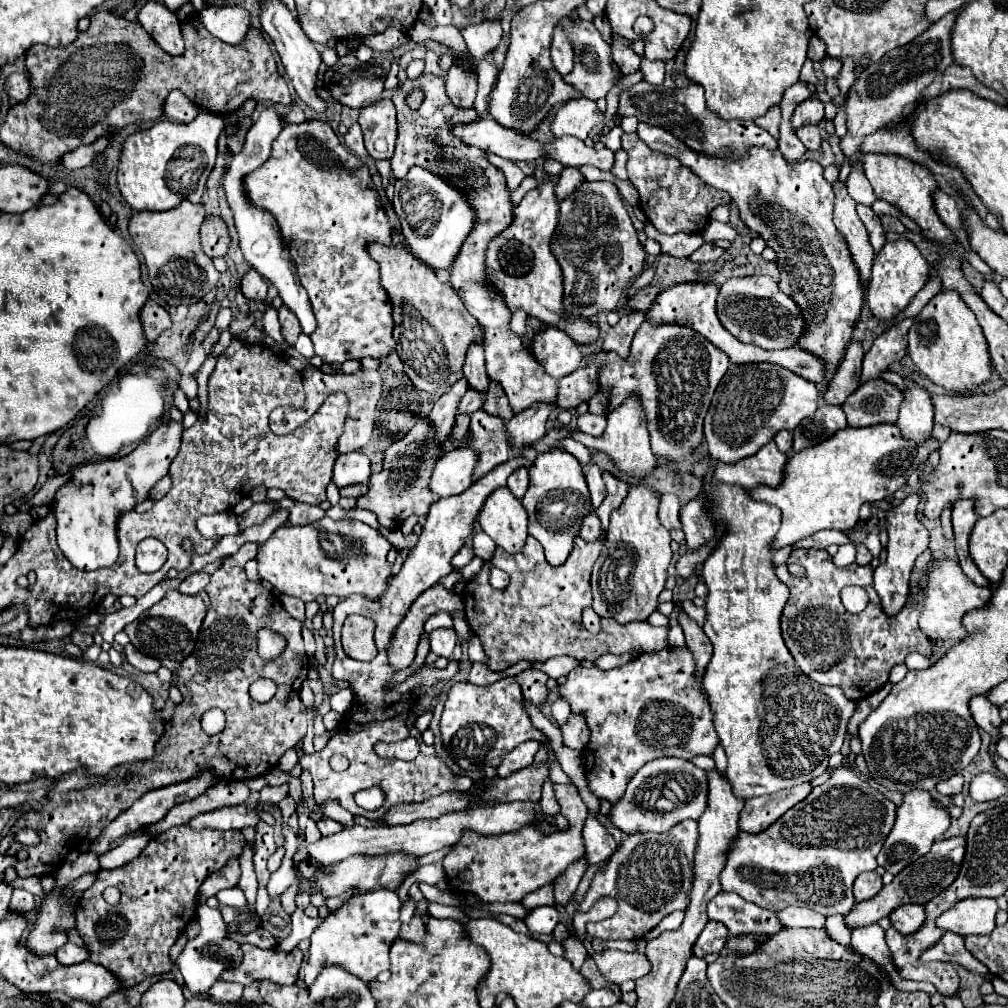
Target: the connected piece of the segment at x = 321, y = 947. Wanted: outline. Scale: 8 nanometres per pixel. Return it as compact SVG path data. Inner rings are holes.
M392 890L366 892L364 896L354 896L344 902L336 914L330 914L310 936L310 956L302 966L304 982L310 986L316 976L328 966L340 966L348 974L360 978L362 982L372 982L382 970L390 968L390 946L398 938L401 927L398 894Z

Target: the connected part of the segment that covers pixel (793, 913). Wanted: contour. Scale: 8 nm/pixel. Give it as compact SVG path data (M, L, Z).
M786 908L776 914L784 928L824 928L826 918L808 908Z

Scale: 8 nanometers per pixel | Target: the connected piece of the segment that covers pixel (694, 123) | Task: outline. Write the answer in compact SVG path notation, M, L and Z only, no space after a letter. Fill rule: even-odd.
M638 82L632 90L622 92L618 114L636 116L640 122L662 126L670 130L678 140L682 140L688 148L696 152L712 154L724 146L746 148L746 146L764 146L768 150L776 148L776 140L762 128L758 128L752 120L724 120L716 116L704 102L704 88L692 82L682 90L666 90L660 86L652 86L648 82Z

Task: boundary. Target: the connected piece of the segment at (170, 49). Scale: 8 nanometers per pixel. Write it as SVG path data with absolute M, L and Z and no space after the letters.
M146 2L138 14L142 28L156 40L156 44L170 56L184 54L184 40L180 20L160 2Z

